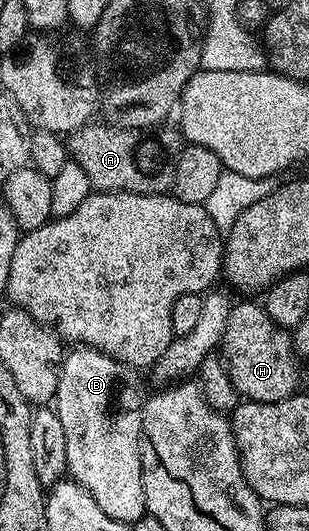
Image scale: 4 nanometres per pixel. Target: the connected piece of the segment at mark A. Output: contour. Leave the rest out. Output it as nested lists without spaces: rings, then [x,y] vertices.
[[[85,124],[69,133],[68,156],[80,166],[80,170],[84,170],[91,189],[100,192],[131,192],[145,196],[165,193],[172,182],[172,166],[164,166],[162,178],[152,178],[158,176],[158,166],[154,166],[152,172],[148,168],[146,180],[142,172],[136,172],[136,166],[132,162],[132,142],[132,138],[118,136],[114,130]]]

